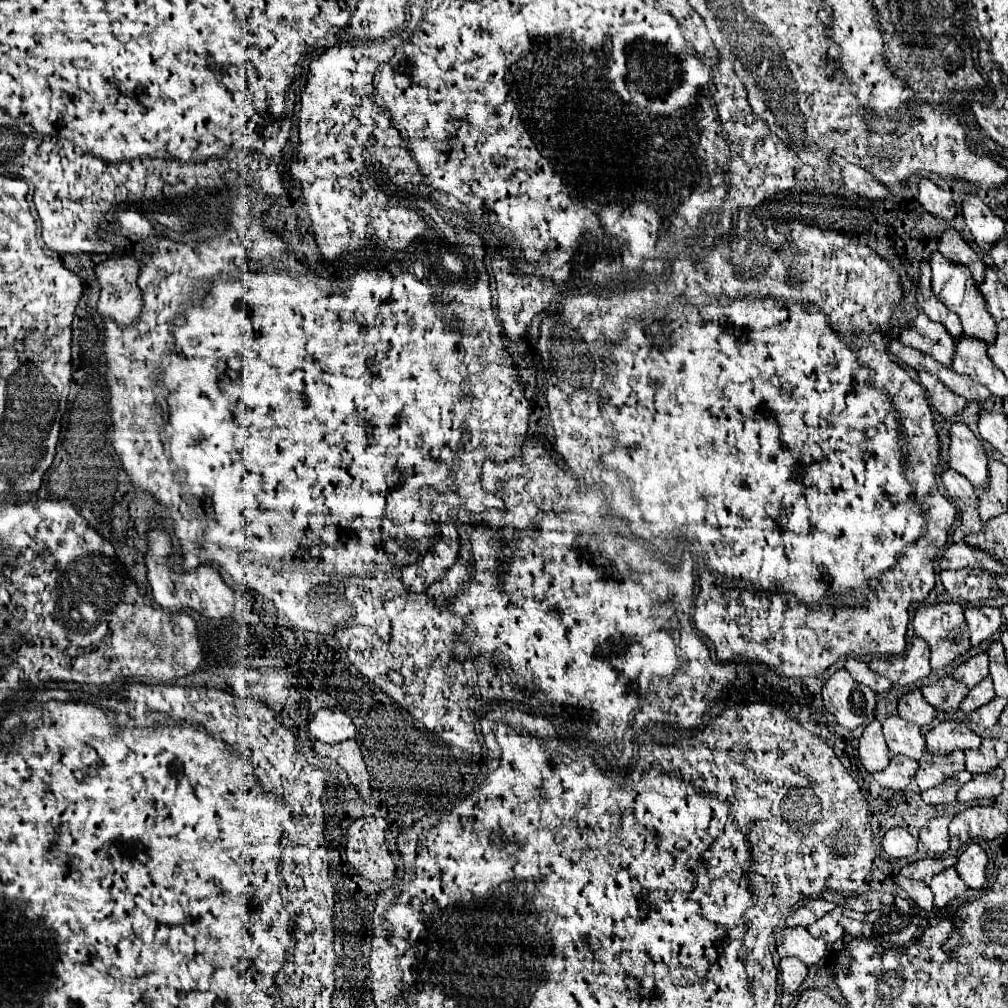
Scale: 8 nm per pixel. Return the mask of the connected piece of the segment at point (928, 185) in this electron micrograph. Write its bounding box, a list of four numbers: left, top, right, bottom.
[918,178,956,220]

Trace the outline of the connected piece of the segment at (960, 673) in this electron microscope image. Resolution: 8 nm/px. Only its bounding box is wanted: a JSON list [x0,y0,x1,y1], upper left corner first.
[952,652,988,688]

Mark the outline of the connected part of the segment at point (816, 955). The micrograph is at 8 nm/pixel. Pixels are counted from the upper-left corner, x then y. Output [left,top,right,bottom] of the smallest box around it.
[776,926,828,966]

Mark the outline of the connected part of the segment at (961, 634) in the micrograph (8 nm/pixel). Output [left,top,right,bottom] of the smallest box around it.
[912,602,970,670]

